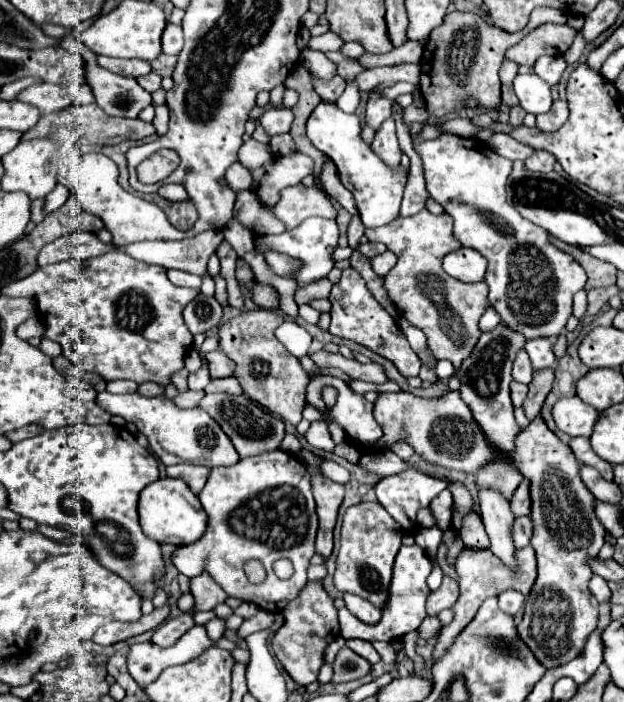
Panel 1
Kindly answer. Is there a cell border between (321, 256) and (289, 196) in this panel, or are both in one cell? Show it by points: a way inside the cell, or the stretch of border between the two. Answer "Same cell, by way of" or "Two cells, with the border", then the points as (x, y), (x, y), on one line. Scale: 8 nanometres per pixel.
Two cells, with the border (286, 229), (292, 230), (293, 228), (299, 226), (301, 222), (304, 222), (307, 218), (310, 217), (335, 219)

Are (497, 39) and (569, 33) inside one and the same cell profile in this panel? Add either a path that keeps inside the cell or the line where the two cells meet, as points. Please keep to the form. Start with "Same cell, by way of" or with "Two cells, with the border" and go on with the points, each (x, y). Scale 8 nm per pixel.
Two cells, with the border (506, 59), (507, 50), (511, 46), (517, 45), (535, 28), (550, 23), (567, 24)

